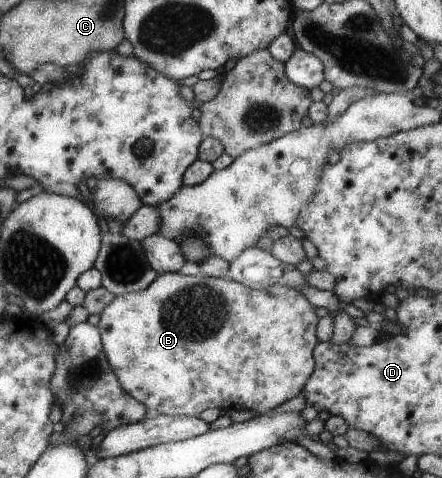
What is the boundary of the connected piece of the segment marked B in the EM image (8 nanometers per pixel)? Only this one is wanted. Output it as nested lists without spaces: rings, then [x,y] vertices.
[[[167,271],[158,273],[151,284],[144,289],[114,296],[100,312],[96,327],[100,334],[103,352],[120,387],[137,403],[143,404],[147,411],[172,417],[197,417],[199,412],[206,408],[219,408],[225,411],[253,410],[257,415],[261,415],[300,394],[313,370],[312,350],[319,341],[314,331],[318,318],[313,313],[313,308],[313,305],[297,289],[291,287],[274,284],[260,289],[250,289],[226,277],[206,277],[196,272],[183,275],[177,271]]]

